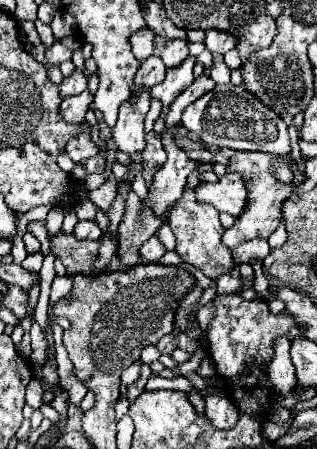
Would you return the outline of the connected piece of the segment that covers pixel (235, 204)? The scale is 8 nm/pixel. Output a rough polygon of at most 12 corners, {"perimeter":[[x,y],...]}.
{"perimeter":[[228,172],[196,188],[200,202],[240,216],[248,206],[246,180]]}

